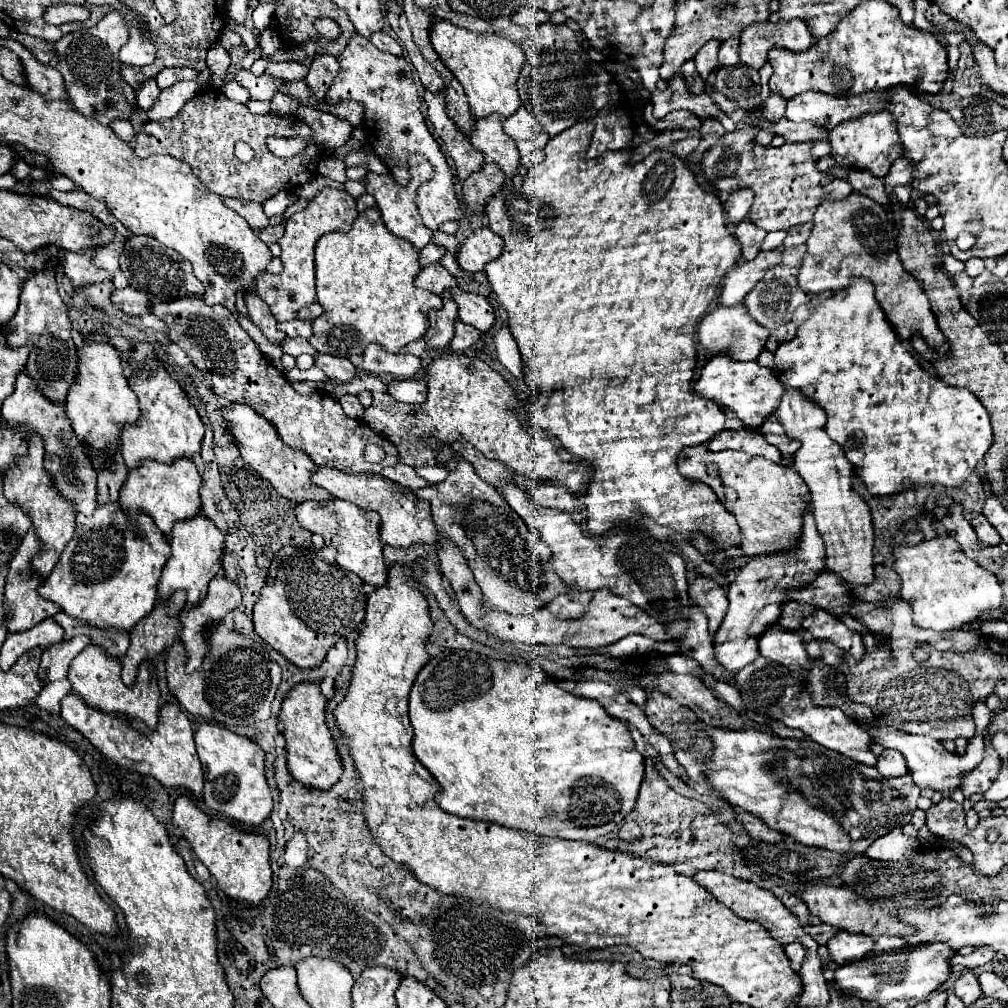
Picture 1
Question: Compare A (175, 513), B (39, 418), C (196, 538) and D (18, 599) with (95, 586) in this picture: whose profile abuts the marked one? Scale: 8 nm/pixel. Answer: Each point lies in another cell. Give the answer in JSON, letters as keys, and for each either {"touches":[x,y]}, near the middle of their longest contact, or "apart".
{"A":{"touches":[144,513]},"B":{"touches":[89,513]},"C":{"touches":[163,567]},"D":{"touches":[46,598]}}

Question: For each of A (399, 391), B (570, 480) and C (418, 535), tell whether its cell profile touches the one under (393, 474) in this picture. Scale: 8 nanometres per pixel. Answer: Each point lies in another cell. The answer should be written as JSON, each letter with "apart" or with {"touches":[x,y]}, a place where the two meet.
{"A":"apart","B":{"touches":[407,464]},"C":{"touches":[397,483]}}

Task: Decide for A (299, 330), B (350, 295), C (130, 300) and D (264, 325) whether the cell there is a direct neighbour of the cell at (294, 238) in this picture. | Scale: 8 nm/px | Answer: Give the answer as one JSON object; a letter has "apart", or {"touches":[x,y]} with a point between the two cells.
{"A":{"touches":[286,320]},"B":{"touches":[314,251]},"C":"apart","D":{"touches":[267,306]}}

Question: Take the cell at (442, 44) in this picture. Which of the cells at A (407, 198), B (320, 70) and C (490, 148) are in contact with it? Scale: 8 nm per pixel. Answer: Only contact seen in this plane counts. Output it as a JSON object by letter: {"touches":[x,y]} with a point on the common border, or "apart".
{"A":"apart","B":"apart","C":{"touches":[489,115]}}

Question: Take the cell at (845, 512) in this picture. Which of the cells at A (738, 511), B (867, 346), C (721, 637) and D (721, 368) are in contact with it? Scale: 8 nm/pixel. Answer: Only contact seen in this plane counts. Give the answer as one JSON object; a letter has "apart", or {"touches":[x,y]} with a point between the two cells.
{"A":{"touches":[803,482]},"B":{"touches":[824,424]},"C":{"touches":[819,535]},"D":{"touches":[780,401]}}

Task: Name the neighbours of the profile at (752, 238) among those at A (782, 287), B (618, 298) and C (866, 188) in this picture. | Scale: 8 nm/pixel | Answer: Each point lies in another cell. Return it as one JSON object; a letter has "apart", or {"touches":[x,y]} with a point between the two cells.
{"A":"apart","B":{"touches":[737,240]},"C":"apart"}

